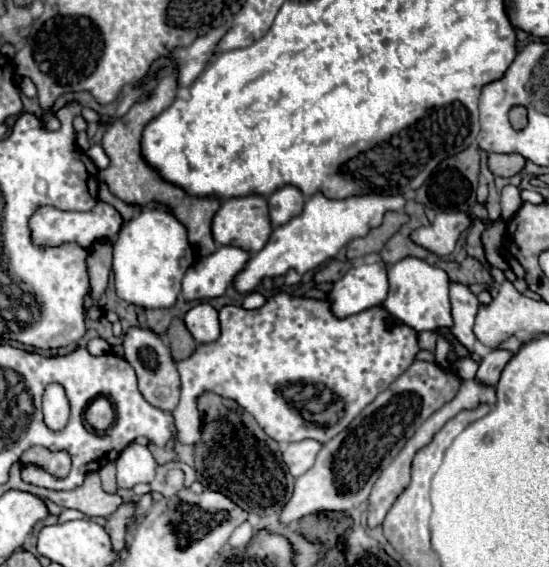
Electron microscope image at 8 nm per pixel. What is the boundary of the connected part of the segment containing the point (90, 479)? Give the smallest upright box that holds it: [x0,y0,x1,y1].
[16,472,122,518]

